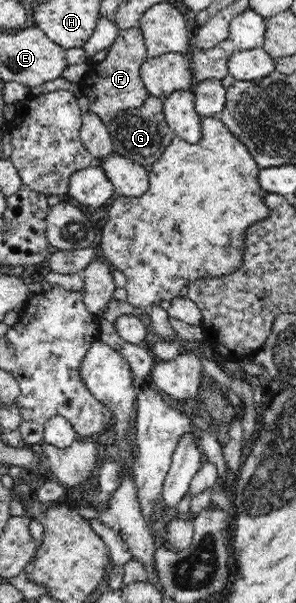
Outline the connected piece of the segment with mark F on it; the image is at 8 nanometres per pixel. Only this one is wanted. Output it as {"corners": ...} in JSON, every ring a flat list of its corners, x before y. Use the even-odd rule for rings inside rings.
{"corners":[[135,25,122,30,107,52,90,62,90,69,80,82,81,93,89,100,90,113,107,124,121,112,141,108,151,97,141,77,141,65,147,57,141,27]]}

